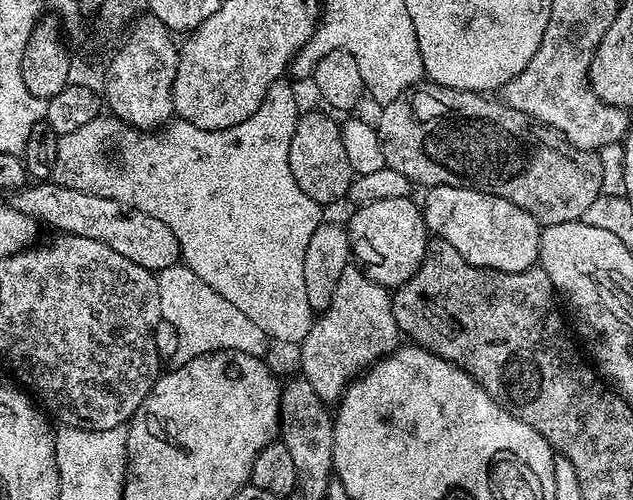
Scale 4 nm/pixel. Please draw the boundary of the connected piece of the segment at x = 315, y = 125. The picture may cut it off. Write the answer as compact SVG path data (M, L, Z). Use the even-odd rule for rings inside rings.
M322 111L299 114L298 124L292 133L292 145L288 145L288 165L292 165L292 177L296 177L296 185L300 185L300 189L304 189L304 193L308 193L312 201L327 205L326 203L334 203L337 199L345 200L349 196L350 182L356 174L344 153L339 120L334 120L333 114Z

